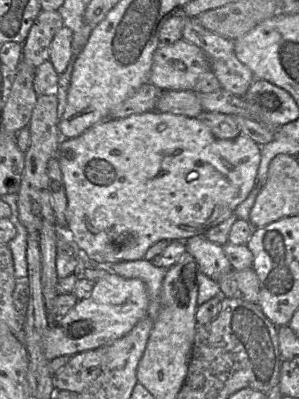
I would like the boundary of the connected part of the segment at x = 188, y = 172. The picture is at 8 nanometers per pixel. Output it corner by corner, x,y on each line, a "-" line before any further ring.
150,111
143,114
135,114
123,119
109,118
104,120
76,138
63,139
59,147
58,160
63,174
68,207
66,211
66,230
60,230
62,234
68,234
72,243
80,250
86,252
91,260
99,263
119,263
140,260
151,246
161,240
184,241
204,235
210,228
222,223
235,213
235,209
241,204
253,189
261,161
261,147
254,140
245,135
239,135
233,139
218,139
210,129
198,118
187,117
172,113

